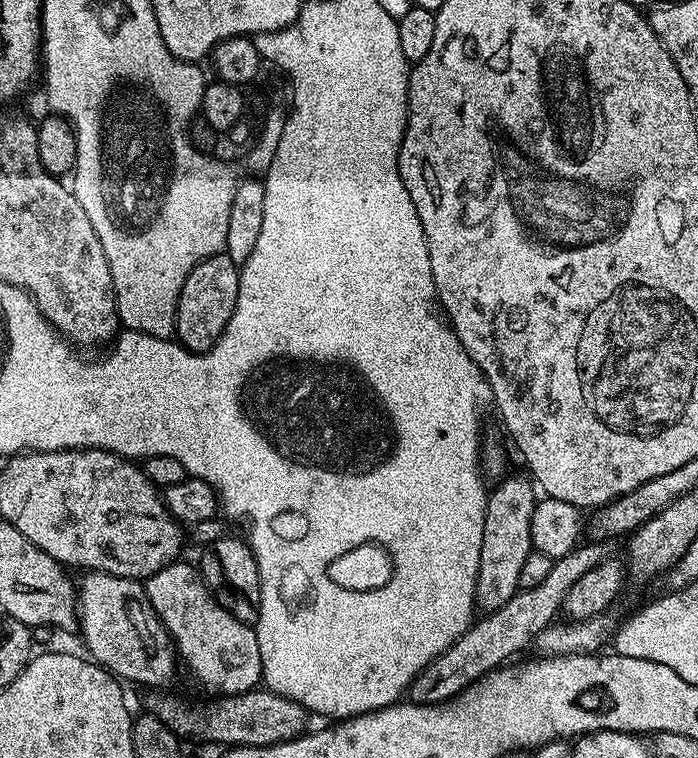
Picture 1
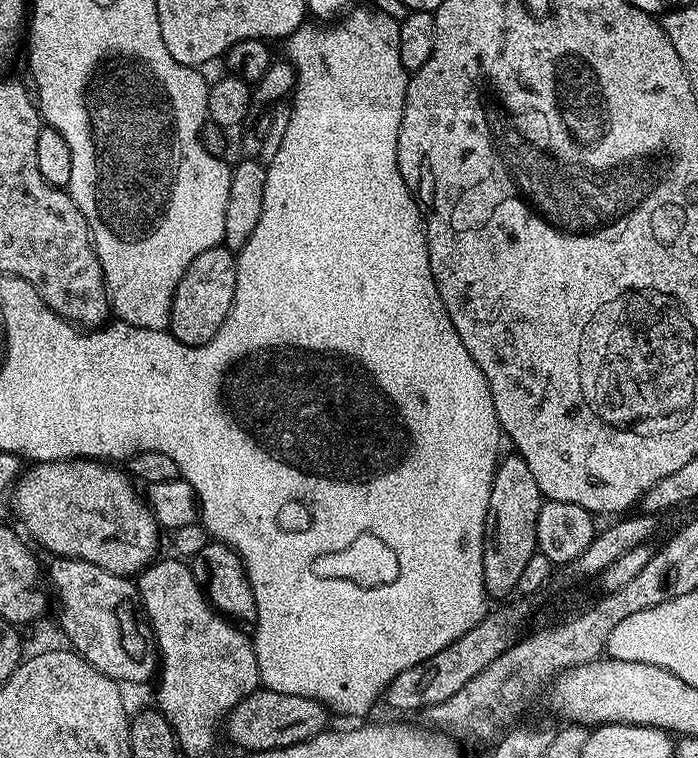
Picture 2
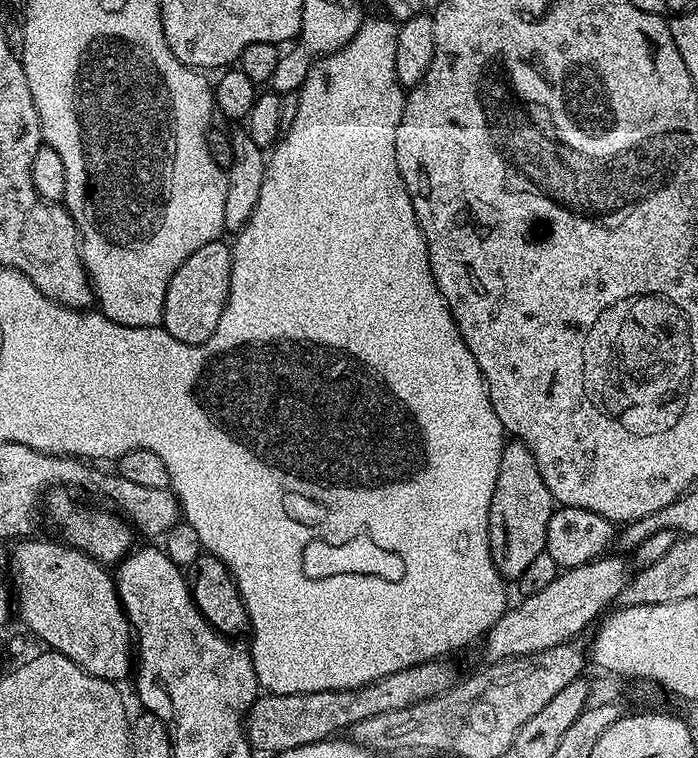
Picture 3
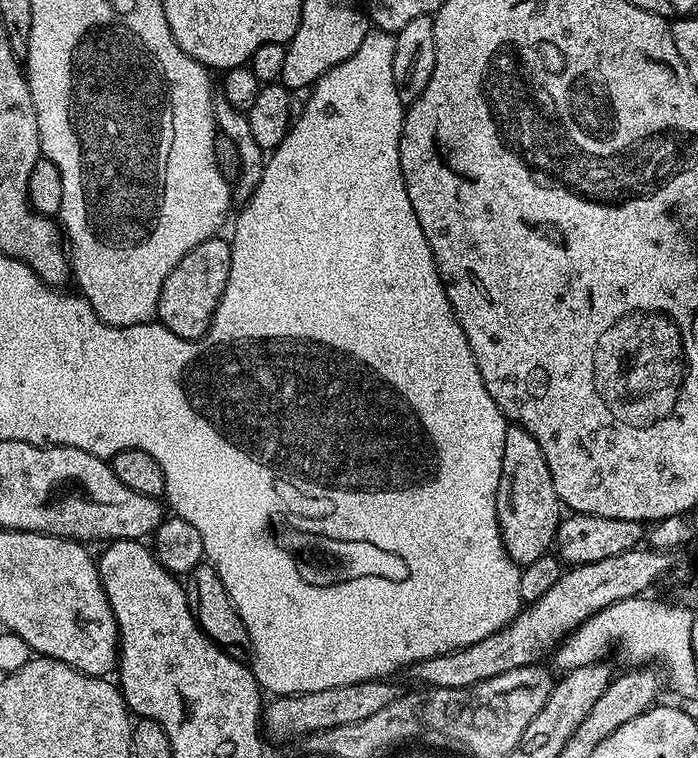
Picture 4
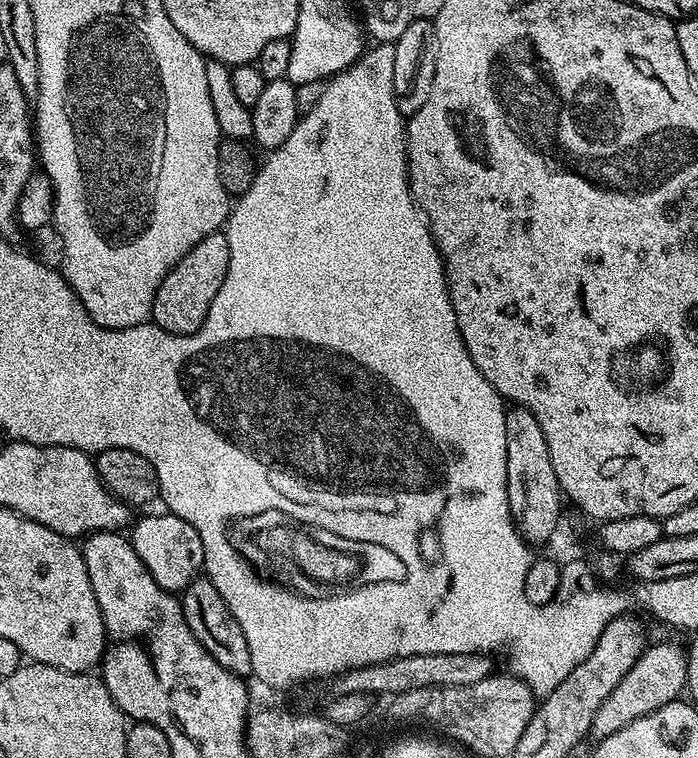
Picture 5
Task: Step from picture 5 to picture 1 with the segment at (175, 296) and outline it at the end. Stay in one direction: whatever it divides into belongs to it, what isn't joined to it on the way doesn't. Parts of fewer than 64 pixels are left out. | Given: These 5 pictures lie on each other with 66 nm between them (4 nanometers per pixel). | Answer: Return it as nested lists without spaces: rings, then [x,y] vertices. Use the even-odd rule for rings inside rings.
[[[226,254],[211,256],[194,270],[182,282],[182,294],[178,298],[176,311],[175,339],[190,352],[208,352],[220,340],[226,330],[226,322],[230,322],[230,314],[234,314],[234,306],[238,302],[238,282],[241,265],[235,264]]]

